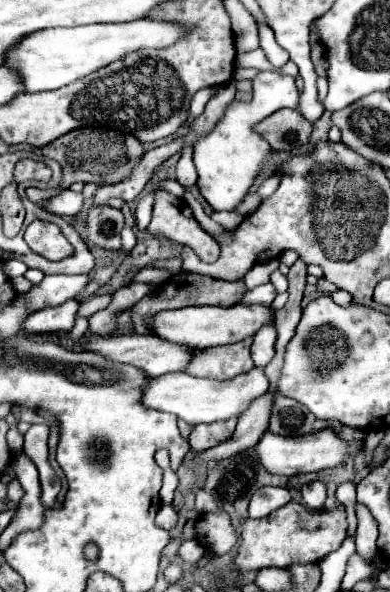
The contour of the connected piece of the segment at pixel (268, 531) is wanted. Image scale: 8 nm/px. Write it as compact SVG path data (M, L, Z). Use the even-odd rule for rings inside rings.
M291 501L263 519L245 519L241 533L241 547L235 559L241 571L259 571L265 567L287 567L293 561L319 563L325 555L339 549L347 537L345 509L313 513L307 507Z

